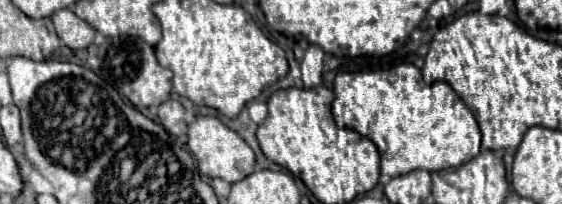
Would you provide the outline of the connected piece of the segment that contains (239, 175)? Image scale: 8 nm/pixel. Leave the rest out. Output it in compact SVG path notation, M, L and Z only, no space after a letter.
M197 117L189 125L189 141L187 147L195 155L199 163L199 171L207 177L219 177L229 183L241 181L243 177L255 171L255 153L253 149L227 125L223 125L217 117Z

